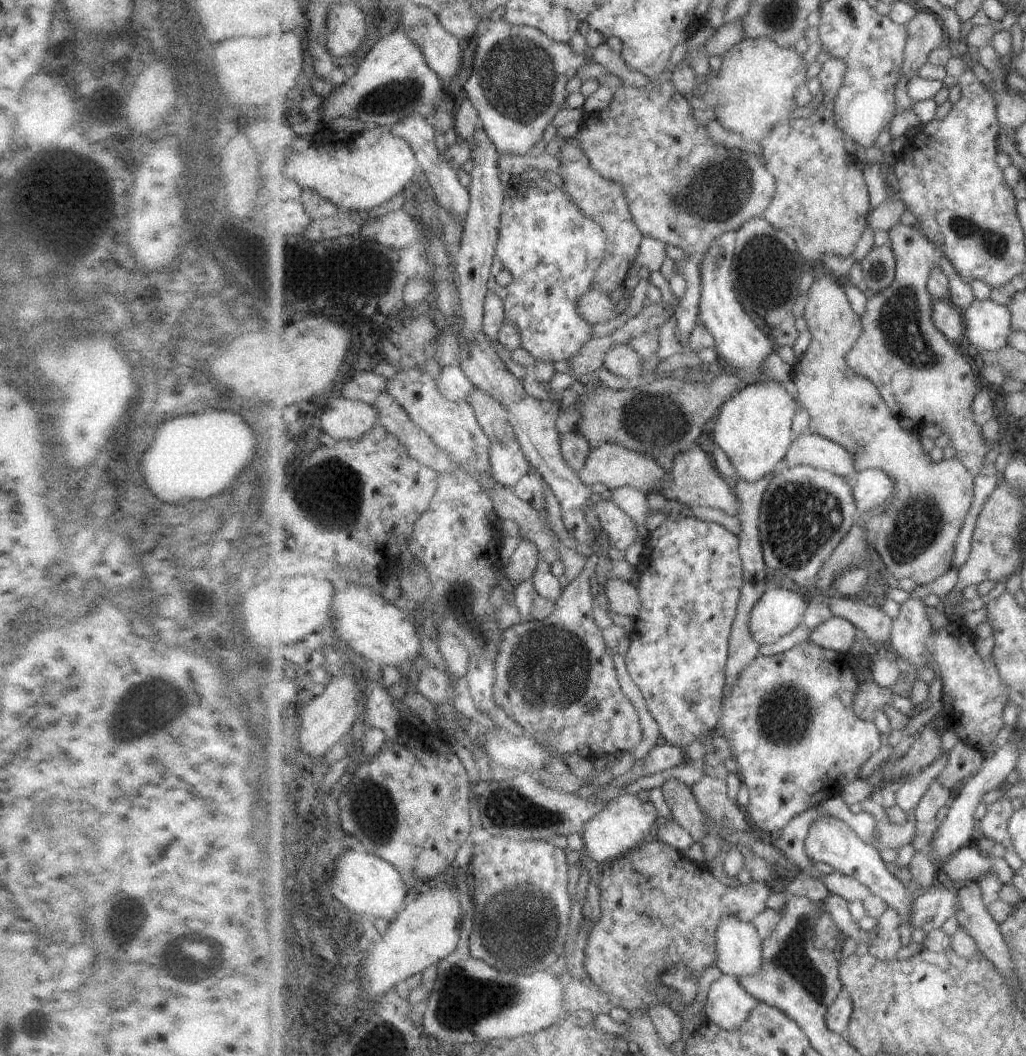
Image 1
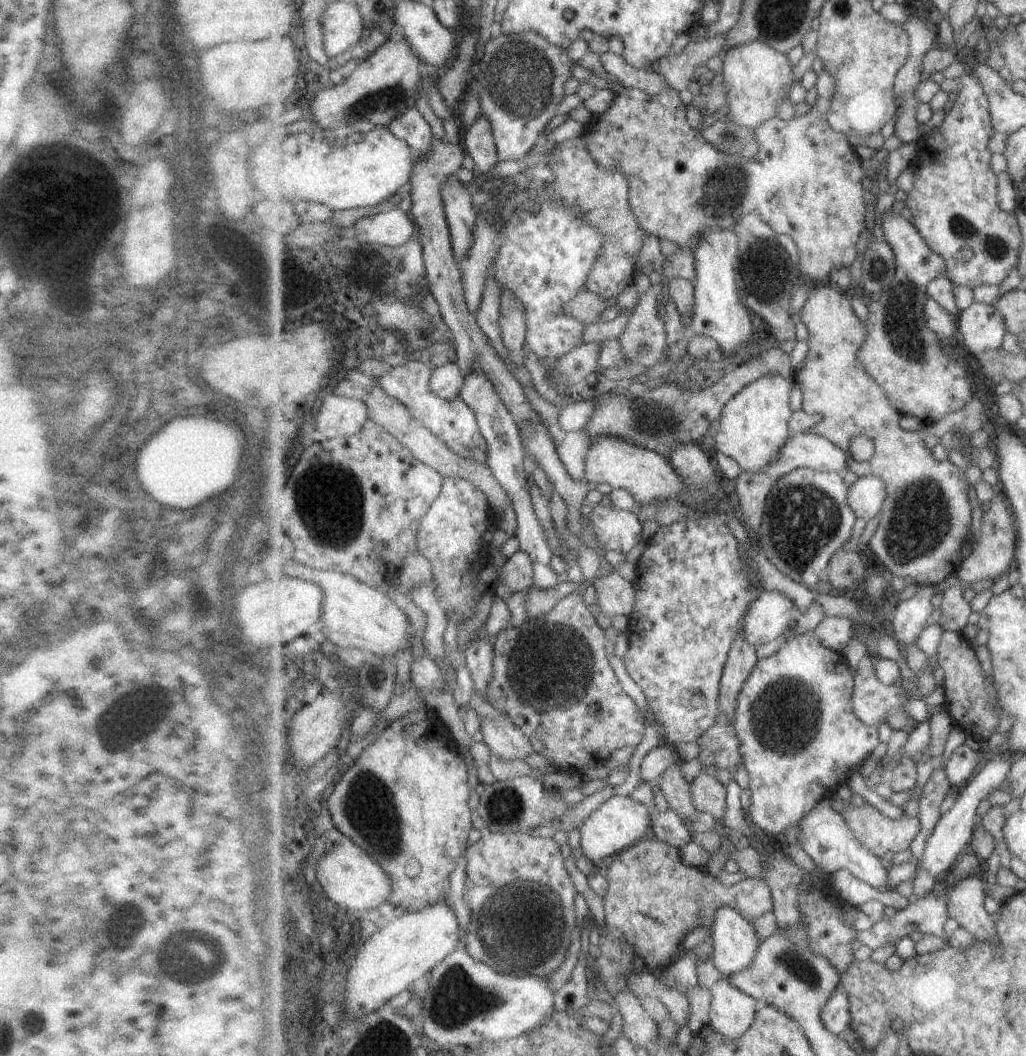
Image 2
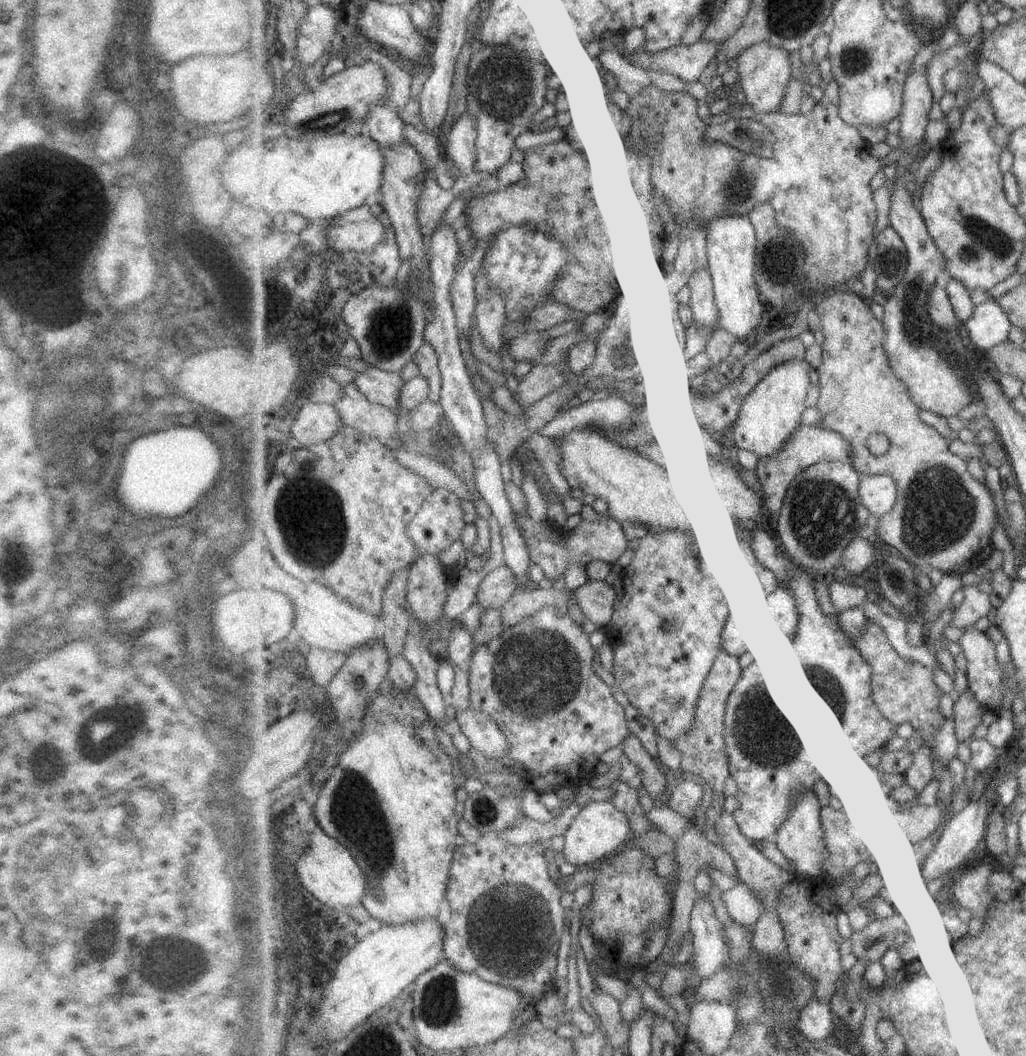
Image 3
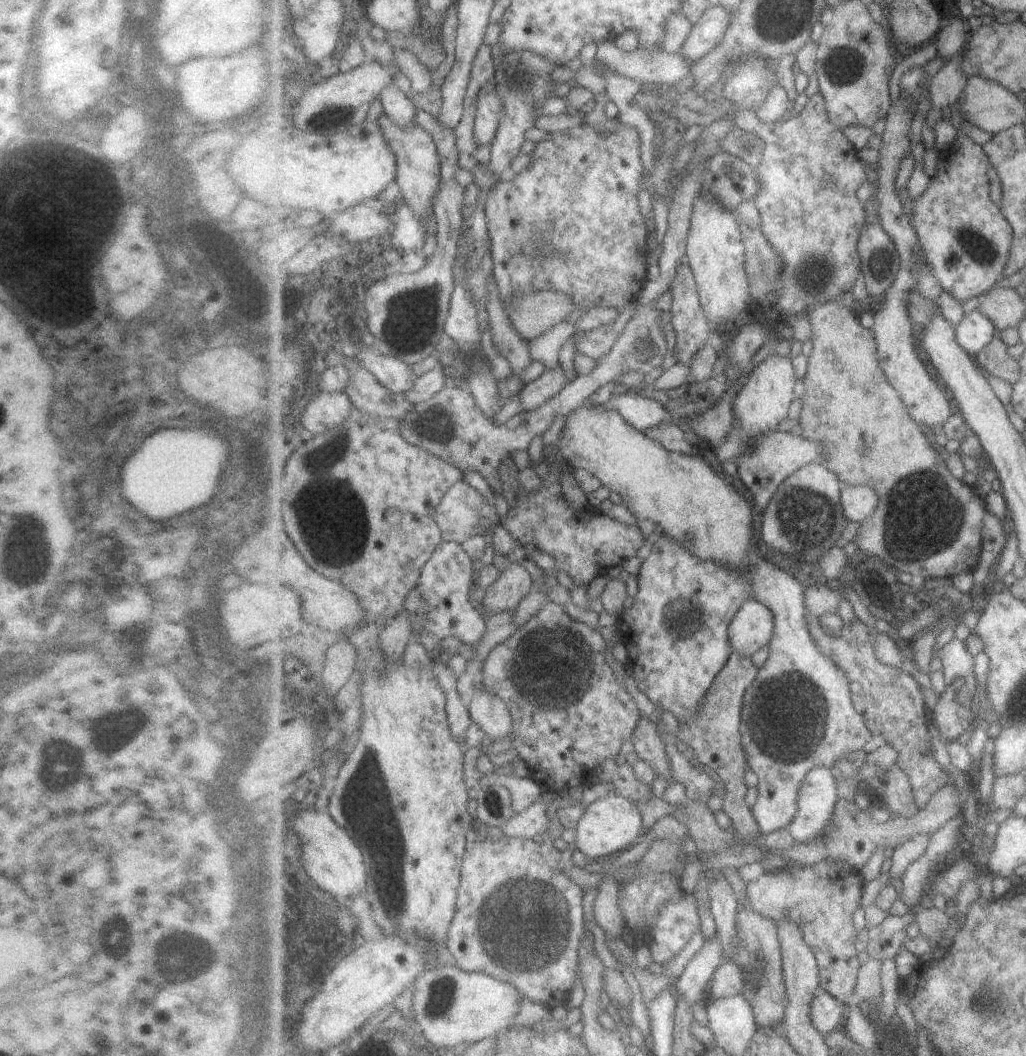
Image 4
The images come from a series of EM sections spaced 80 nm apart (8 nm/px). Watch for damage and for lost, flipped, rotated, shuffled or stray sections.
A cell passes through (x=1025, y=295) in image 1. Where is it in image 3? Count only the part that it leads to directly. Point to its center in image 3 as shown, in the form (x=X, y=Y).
(x=1025, y=307)

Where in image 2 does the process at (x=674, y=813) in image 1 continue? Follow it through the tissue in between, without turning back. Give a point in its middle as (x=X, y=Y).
(x=675, y=788)

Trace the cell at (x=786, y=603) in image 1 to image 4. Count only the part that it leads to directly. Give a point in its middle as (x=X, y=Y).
(x=753, y=628)

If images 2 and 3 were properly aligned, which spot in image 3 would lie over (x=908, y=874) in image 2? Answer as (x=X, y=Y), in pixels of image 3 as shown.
(x=924, y=867)

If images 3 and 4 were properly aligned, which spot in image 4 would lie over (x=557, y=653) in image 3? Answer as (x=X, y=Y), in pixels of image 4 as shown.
(x=572, y=647)

